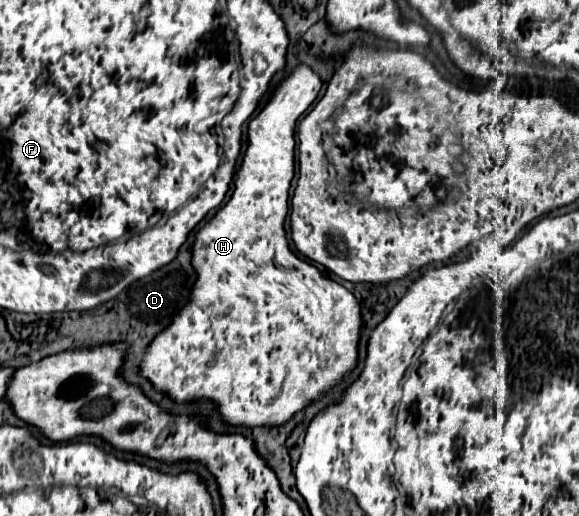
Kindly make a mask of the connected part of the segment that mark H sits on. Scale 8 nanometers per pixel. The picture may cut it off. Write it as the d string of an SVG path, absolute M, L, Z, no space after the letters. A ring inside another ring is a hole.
M297 64L291 74L287 74L273 90L259 114L255 114L249 122L249 134L247 134L247 150L243 154L243 162L239 166L239 172L235 176L235 190L229 198L229 202L215 212L215 216L195 234L195 240L191 244L191 264L197 272L195 286L191 288L191 298L187 300L187 306L179 310L179 314L173 318L171 326L163 328L147 346L143 352L143 362L139 364L139 374L147 378L153 388L161 394L167 394L173 402L177 404L189 404L195 400L211 400L217 406L217 412L221 414L221 420L231 426L245 426L245 428L255 428L255 426L283 426L287 424L297 412L301 412L305 406L309 406L313 400L317 400L321 394L329 394L337 384L345 380L345 376L357 366L357 346L361 338L361 314L359 314L359 302L355 302L355 296L341 284L333 282L331 278L325 278L315 266L303 262L297 258L287 244L285 228L283 222L287 218L287 200L289 200L289 184L293 178L293 160L295 160L295 122L297 118L309 108L309 104L317 98L317 92L321 88L321 78L311 70L309 64Z

